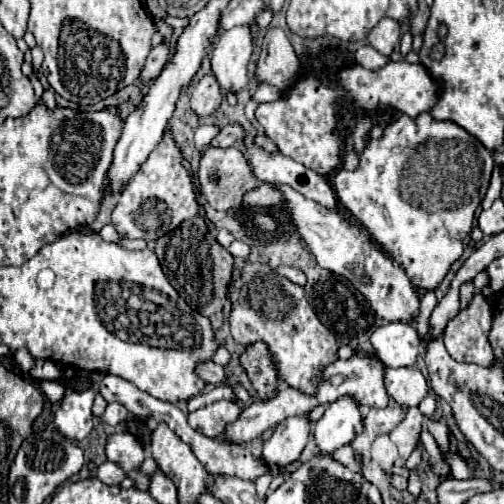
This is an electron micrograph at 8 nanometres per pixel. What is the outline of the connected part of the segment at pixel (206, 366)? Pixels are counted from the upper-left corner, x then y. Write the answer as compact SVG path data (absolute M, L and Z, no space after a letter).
M212 361L200 363L200 365L196 367L196 373L198 373L202 379L206 379L206 383L214 383L214 385L230 383L230 377L232 377L232 373L230 373L226 367L216 365L216 363L212 363Z

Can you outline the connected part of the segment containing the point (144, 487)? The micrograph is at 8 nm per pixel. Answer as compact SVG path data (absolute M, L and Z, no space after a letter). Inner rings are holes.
M116 433L108 437L106 457L112 463L118 463L128 479L134 481L138 491L150 491L150 477L140 471L144 461L144 449L130 433Z

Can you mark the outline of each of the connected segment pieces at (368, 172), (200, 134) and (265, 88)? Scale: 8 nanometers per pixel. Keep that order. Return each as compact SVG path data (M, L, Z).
M422 113L416 119L400 115L384 129L382 139L370 139L360 155L358 171L340 169L334 177L336 195L342 195L340 203L376 235L376 241L384 251L404 267L412 285L422 289L436 289L452 263L462 257L464 237L470 235L476 209L480 207L490 175L494 169L492 153L470 133L452 121L434 121L430 113Z
M200 125L200 127L196 129L196 137L194 137L196 147L198 147L200 151L204 151L216 133L218 133L216 127L212 127L212 125Z
M262 83L258 87L258 91L252 95L252 99L256 99L258 103L264 103L264 101L276 101L280 97L280 89L278 87L270 87L270 83Z

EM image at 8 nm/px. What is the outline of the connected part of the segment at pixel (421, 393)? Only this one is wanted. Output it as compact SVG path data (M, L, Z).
M386 367L384 383L386 383L388 395L398 405L404 405L404 407L418 405L428 393L428 383L424 375L414 367L402 367L402 369Z

